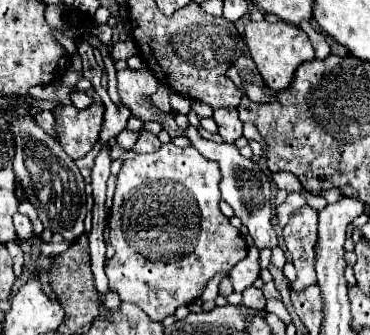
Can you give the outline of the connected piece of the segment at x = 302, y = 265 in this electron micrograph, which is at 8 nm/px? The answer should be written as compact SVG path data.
M303 207L299 213L293 213L289 223L283 229L285 245L291 253L291 259L297 269L297 279L293 283L293 291L303 291L305 287L315 283L315 237L317 237L317 211L311 207Z

